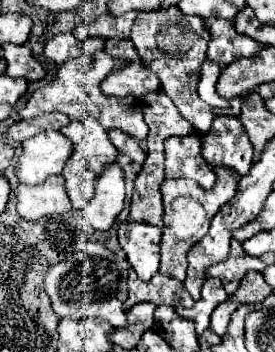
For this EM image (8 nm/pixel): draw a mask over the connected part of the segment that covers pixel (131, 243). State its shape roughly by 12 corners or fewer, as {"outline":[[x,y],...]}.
{"outline":[[127,221],[119,245],[141,281],[159,271],[161,227]]}

